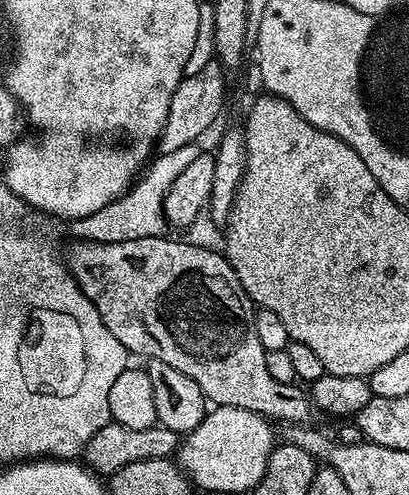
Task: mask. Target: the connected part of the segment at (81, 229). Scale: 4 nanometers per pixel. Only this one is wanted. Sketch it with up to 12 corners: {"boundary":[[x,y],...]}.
{"boundary":[[196,144],[158,152],[131,188],[72,222],[78,238],[126,241],[166,232],[165,196]]}

